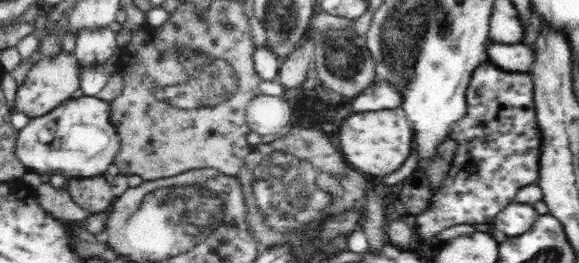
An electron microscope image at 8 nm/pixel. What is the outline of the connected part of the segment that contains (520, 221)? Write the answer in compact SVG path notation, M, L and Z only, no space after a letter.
M512 203L496 215L493 226L508 237L520 236L533 225L538 215L532 205Z

